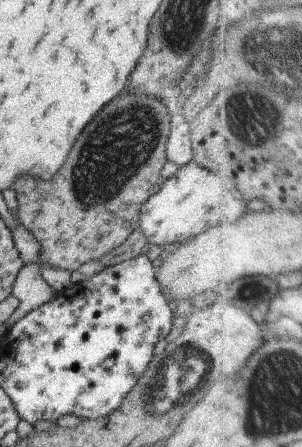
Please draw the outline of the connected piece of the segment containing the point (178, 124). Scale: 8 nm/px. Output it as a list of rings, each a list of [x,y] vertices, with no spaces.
[[[174,115],[166,142],[166,158],[180,167],[192,159],[192,154],[192,130],[188,116]]]

